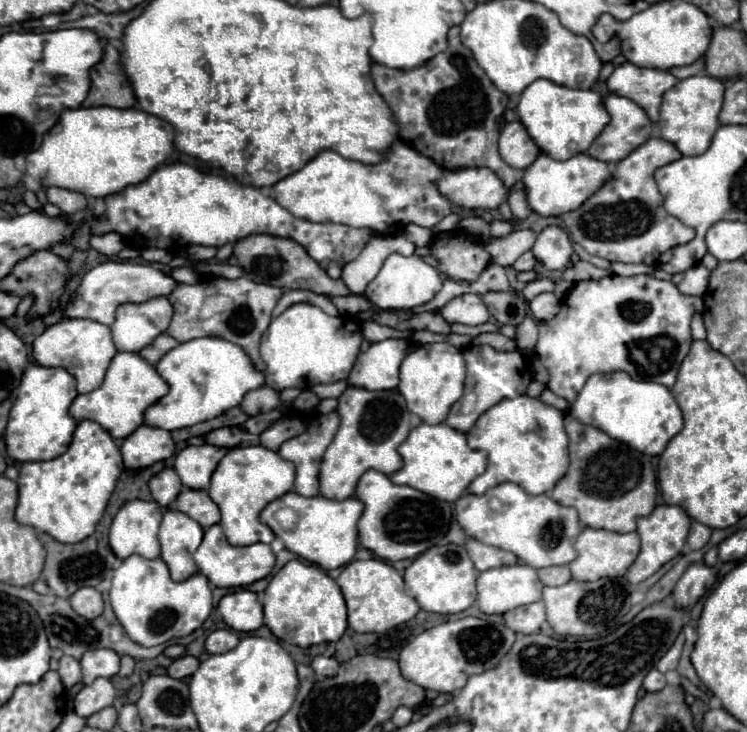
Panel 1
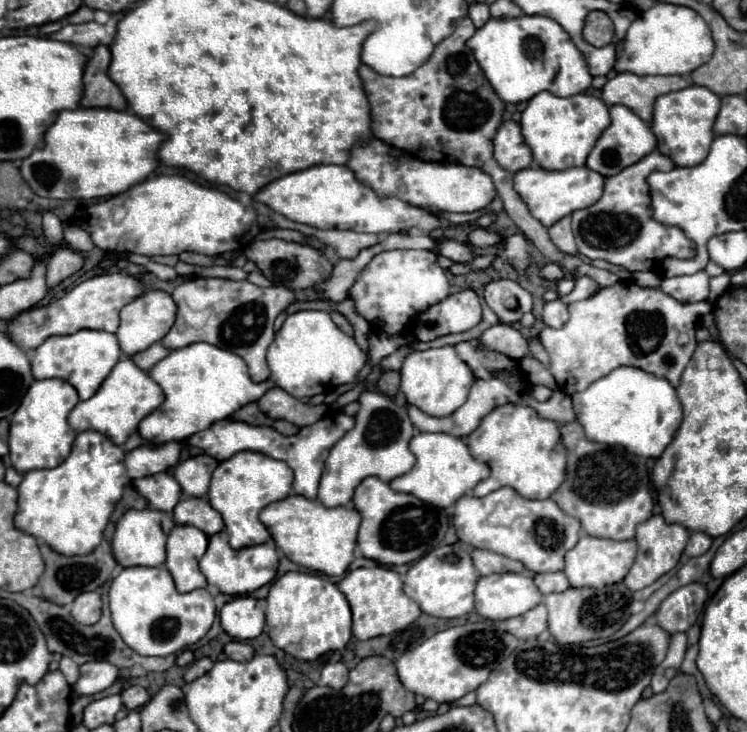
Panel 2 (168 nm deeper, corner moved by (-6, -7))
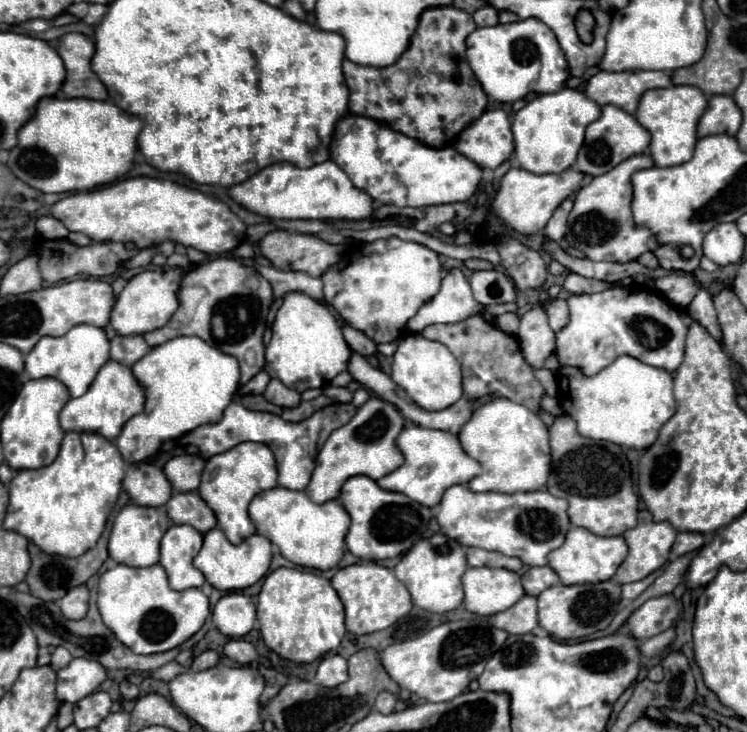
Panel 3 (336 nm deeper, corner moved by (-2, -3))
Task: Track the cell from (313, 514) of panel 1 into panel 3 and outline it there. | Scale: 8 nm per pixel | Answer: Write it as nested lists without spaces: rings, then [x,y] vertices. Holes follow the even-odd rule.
[[[275,487],[265,493],[259,493],[251,501],[249,517],[257,525],[257,533],[269,537],[269,541],[279,547],[281,555],[295,565],[327,571],[337,567],[337,563],[345,553],[345,533],[349,531],[349,513],[345,513],[345,507],[337,499],[317,505],[307,497],[305,491]]]

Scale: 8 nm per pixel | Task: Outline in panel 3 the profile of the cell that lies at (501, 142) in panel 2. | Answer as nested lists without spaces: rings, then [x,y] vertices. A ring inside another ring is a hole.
[[[503,109],[485,111],[459,135],[453,147],[483,169],[499,167],[515,151],[507,113]]]

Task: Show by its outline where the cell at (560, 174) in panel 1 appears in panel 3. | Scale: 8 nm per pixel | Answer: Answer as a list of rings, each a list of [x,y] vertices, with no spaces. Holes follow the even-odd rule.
[[[511,167],[505,177],[501,179],[501,187],[495,195],[495,201],[493,201],[493,209],[495,213],[505,221],[505,225],[509,229],[515,229],[517,233],[539,233],[549,217],[553,215],[553,211],[569,197],[569,195],[575,195],[579,189],[581,189],[581,183],[583,183],[583,173],[569,167],[565,169],[563,173],[557,173],[557,175],[535,175],[535,173],[529,173],[521,167]]]

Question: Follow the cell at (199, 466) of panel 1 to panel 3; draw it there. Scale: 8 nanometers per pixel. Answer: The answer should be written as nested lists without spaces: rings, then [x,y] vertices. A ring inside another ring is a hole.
[[[181,455],[165,463],[165,475],[169,477],[175,491],[197,491],[205,459],[201,455]]]

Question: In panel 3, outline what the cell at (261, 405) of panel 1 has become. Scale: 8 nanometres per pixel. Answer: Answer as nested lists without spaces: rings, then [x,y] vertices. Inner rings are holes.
[[[271,379],[269,381],[269,385],[267,385],[267,389],[265,389],[263,395],[265,395],[267,401],[271,401],[271,403],[283,407],[283,409],[297,407],[299,401],[301,401],[301,397],[299,397],[297,391],[285,389],[285,385],[281,385],[281,381],[277,381],[277,379]]]

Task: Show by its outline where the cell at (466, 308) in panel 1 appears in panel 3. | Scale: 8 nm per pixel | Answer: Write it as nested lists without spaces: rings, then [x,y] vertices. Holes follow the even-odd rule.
[[[454,268],[443,277],[441,291],[407,321],[407,331],[421,333],[425,327],[435,323],[459,323],[479,315],[481,311],[483,305],[475,301],[469,289],[469,281],[459,268]]]

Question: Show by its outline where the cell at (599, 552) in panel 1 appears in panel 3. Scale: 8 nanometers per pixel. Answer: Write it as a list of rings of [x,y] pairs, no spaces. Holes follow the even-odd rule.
[[[571,527],[565,543],[553,553],[549,553],[549,567],[553,567],[563,585],[597,583],[611,579],[625,557],[627,557],[627,545],[623,537],[599,537],[587,529]]]

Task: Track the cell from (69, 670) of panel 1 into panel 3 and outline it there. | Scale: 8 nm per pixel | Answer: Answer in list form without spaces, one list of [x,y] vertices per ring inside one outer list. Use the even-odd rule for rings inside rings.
[[[57,647],[55,651],[53,651],[53,655],[51,655],[51,667],[55,669],[55,671],[61,671],[61,669],[65,669],[69,663],[71,663],[71,653],[65,649],[65,647]]]

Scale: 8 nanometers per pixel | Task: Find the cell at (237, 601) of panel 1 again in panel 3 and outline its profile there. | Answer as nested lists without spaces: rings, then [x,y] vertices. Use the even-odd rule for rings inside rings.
[[[227,593],[213,607],[213,623],[227,637],[243,637],[253,629],[255,603],[249,595]]]

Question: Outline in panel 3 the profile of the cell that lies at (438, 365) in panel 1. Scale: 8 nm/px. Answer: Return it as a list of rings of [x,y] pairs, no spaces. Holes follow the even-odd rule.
[[[407,335],[395,355],[393,355],[393,373],[391,379],[409,393],[409,397],[423,409],[429,411],[441,411],[447,409],[449,405],[457,403],[463,395],[463,385],[461,385],[461,365],[449,353],[449,349],[437,341],[429,341],[423,335]]]

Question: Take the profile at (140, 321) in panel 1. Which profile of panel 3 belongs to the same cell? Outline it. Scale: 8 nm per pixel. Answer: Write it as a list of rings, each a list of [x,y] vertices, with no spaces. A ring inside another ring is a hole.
[[[155,269],[155,271],[143,271],[135,275],[117,297],[117,303],[111,313],[113,329],[123,337],[131,337],[131,335],[143,335],[147,331],[155,331],[163,327],[169,321],[169,317],[177,311],[177,305],[179,305],[177,289],[179,289],[181,277],[183,277],[181,269]]]

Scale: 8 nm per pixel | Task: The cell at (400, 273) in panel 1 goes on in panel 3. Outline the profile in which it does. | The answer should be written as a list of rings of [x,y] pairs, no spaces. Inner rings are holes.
[[[389,237],[373,243],[355,243],[321,279],[325,283],[325,301],[331,303],[351,327],[363,331],[379,345],[399,339],[405,321],[409,321],[425,301],[437,295],[443,273],[435,251],[421,243]]]

